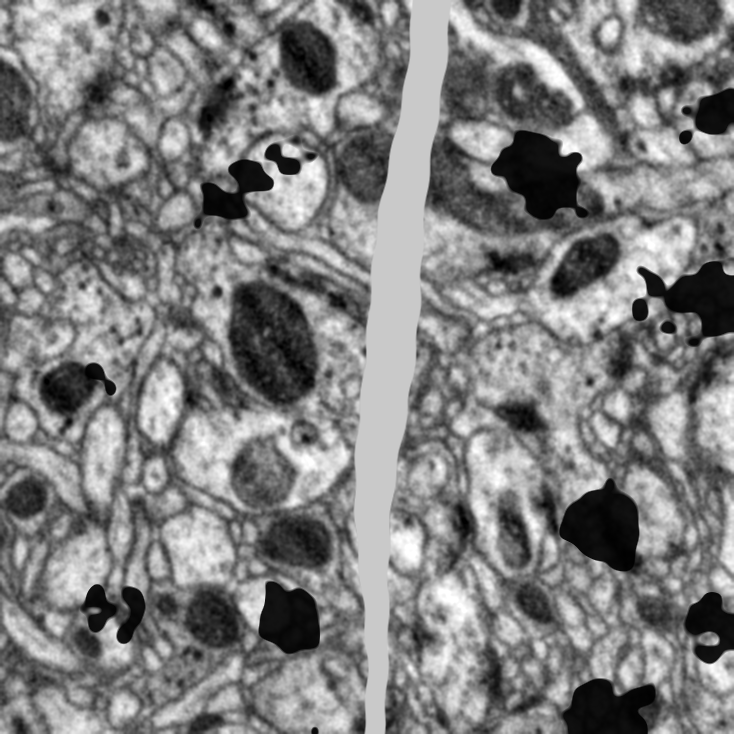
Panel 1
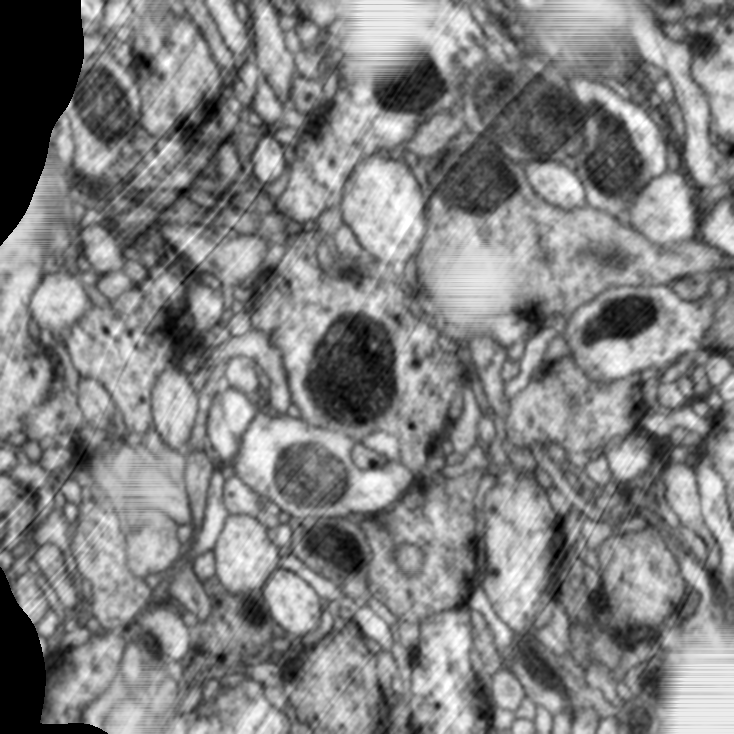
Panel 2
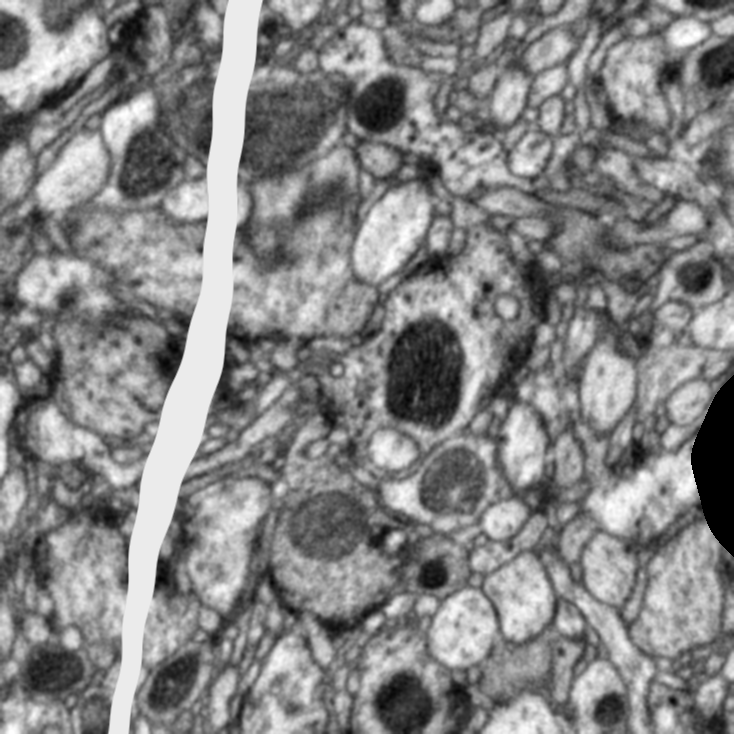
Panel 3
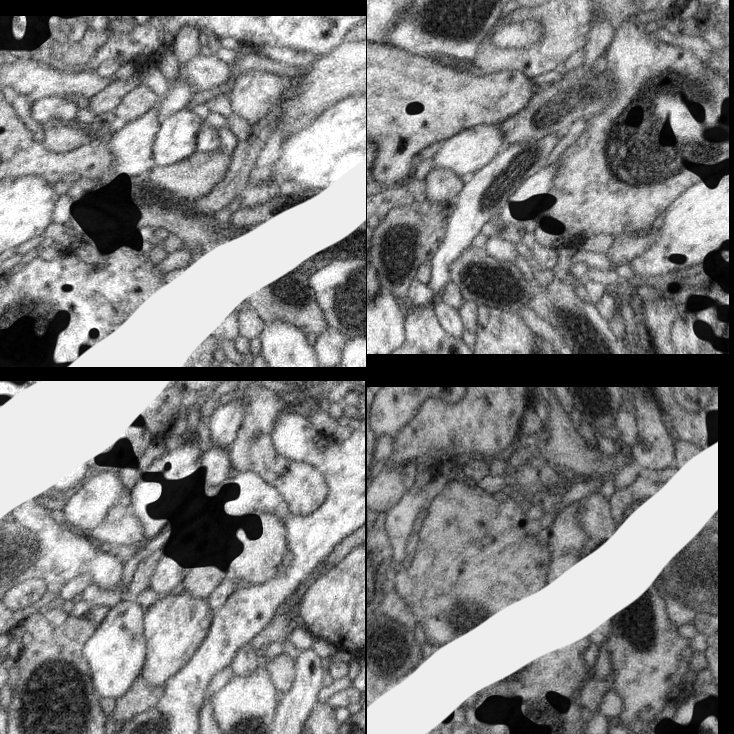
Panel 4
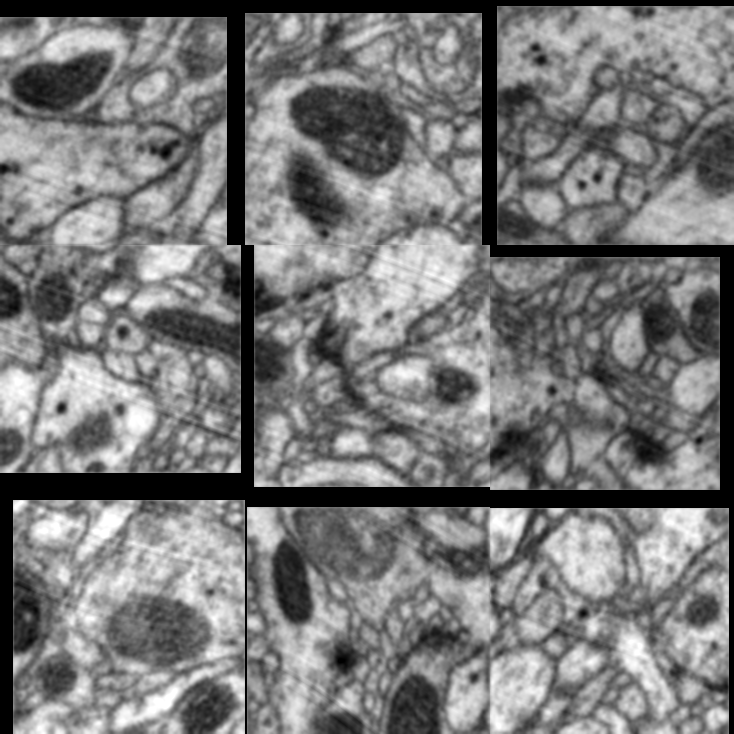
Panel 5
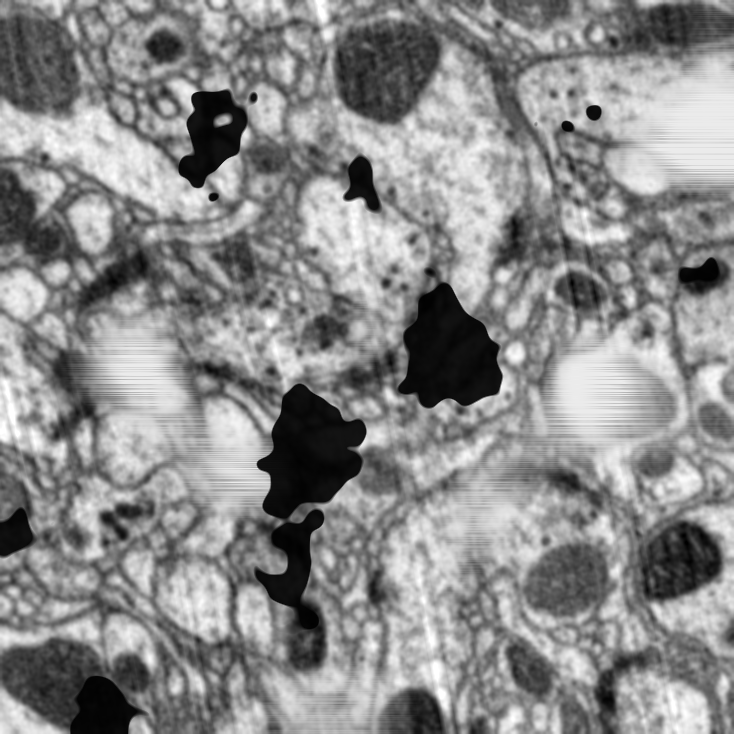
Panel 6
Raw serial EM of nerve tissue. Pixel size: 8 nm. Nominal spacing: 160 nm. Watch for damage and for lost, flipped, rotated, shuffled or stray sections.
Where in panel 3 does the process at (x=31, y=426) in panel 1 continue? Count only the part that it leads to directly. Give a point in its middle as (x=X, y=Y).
(x=687, y=402)

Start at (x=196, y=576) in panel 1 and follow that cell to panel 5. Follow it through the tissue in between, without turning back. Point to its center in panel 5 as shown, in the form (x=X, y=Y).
(x=515, y=684)

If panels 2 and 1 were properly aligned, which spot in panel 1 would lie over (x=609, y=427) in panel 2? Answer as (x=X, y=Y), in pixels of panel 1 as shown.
(x=601, y=381)

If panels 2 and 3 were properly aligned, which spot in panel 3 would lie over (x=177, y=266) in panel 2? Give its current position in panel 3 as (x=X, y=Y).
(x=629, y=270)

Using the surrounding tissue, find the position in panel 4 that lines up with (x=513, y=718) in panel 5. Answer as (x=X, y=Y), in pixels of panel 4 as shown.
(x=168, y=682)

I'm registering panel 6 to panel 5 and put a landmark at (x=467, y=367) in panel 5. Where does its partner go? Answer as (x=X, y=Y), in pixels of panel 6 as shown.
(x=290, y=320)

